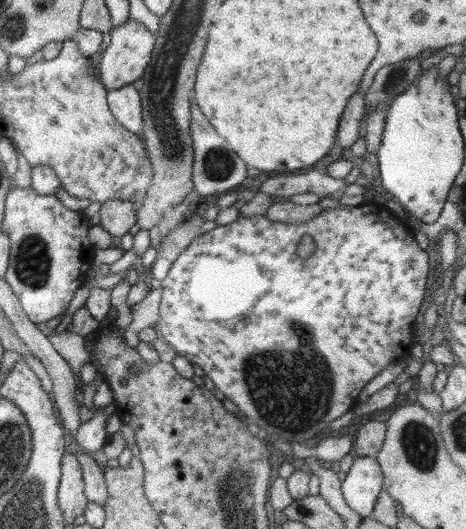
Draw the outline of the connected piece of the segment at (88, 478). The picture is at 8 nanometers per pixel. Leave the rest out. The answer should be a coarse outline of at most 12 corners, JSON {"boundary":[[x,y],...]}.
{"boundary":[[80,448],[86,499],[104,507],[108,488],[103,468]]}

